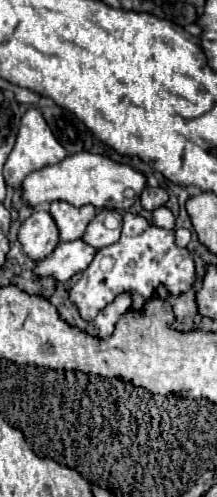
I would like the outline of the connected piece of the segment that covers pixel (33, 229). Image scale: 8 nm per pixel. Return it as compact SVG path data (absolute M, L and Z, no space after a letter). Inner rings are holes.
M44 210L32 212L30 218L26 218L18 230L18 240L32 260L42 260L52 254L56 244L60 242L58 238L58 228L52 216Z

